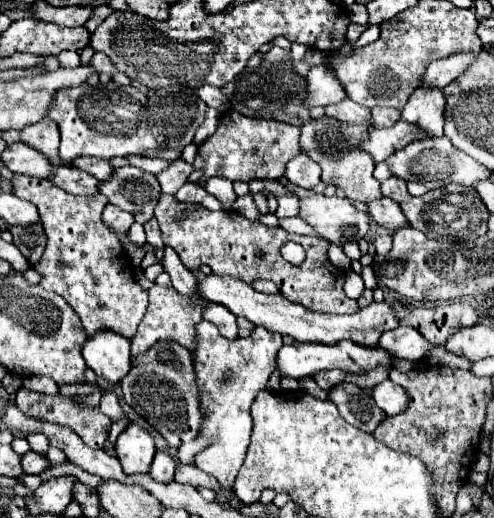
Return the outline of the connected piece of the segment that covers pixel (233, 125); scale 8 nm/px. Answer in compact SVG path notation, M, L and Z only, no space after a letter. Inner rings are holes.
M225 111L219 117L217 131L199 145L199 155L203 159L203 177L197 181L199 187L205 187L205 181L215 175L245 183L253 179L281 179L285 165L299 155L299 127L271 119L245 117L237 111Z

